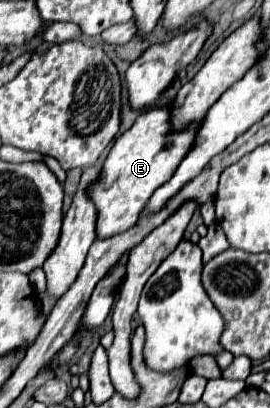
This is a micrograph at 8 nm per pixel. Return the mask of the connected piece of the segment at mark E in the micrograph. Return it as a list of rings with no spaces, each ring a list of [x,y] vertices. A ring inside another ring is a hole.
[[[169,106],[143,112],[135,120],[135,124],[113,142],[113,148],[109,150],[97,180],[91,184],[91,188],[87,188],[87,196],[97,208],[95,230],[99,240],[111,238],[127,228],[133,228],[149,196],[155,192],[155,188],[159,188],[173,176],[177,164],[189,152],[199,124],[183,132],[171,134],[167,114],[169,114]]]

